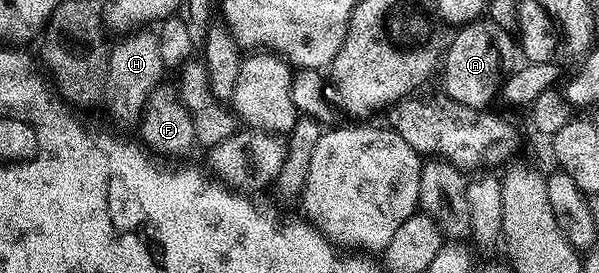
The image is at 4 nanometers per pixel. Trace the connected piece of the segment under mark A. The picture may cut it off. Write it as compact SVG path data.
M487 17L464 24L456 30L455 35L448 51L446 48L443 59L445 87L448 93L446 96L454 103L480 109L486 108L490 104L488 102L493 97L496 98L505 77L505 71L512 70L516 66L515 57L517 59L519 55L516 40L509 31L501 28L496 22Z

